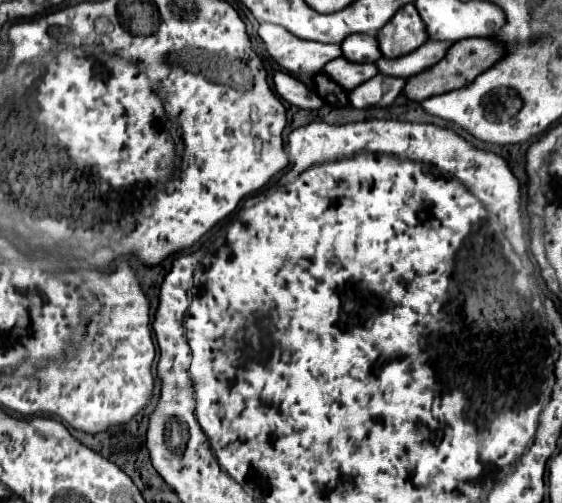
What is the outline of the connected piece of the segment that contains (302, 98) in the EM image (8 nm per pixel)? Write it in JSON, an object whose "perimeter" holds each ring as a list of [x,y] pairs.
{"perimeter":[[[275,72],[273,74],[273,84],[275,84],[277,94],[293,106],[309,108],[309,110],[315,110],[315,108],[323,106],[323,100],[313,90],[309,90],[303,82],[299,82],[297,78],[293,78],[287,72]]]}

